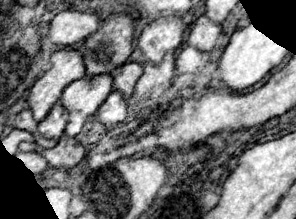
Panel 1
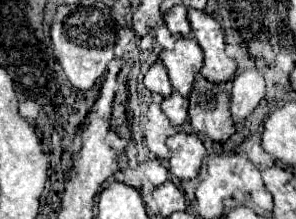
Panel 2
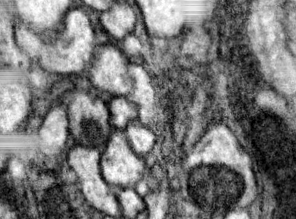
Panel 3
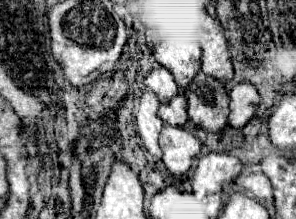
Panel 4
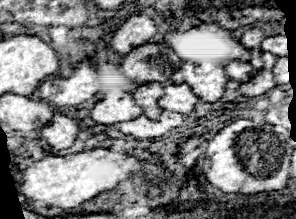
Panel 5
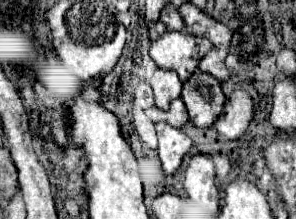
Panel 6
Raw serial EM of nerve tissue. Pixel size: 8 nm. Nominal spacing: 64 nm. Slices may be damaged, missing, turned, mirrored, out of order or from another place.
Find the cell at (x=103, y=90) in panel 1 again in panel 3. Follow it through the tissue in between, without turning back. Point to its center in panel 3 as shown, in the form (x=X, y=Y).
(x=120, y=166)

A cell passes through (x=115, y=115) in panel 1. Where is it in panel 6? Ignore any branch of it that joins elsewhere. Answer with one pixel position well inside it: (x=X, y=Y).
(x=167, y=85)

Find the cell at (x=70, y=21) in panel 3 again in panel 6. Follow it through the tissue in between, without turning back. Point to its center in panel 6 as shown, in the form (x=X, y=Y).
(x=200, y=178)

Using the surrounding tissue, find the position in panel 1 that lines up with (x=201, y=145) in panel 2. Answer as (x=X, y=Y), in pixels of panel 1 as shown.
(x=142, y=35)

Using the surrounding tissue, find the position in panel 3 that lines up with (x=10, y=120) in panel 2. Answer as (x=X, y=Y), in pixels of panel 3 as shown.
(x=284, y=85)

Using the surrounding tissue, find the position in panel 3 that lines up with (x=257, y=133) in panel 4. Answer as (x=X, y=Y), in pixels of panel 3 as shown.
(x=37, y=98)

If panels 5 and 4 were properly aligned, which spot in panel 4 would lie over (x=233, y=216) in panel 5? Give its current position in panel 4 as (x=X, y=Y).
(x=36, y=67)

